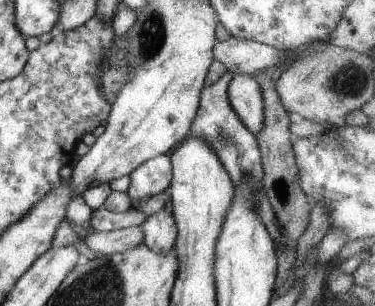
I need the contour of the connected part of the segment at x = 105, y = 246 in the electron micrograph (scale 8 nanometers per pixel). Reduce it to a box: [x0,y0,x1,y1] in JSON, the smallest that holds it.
[84,226,141,255]

